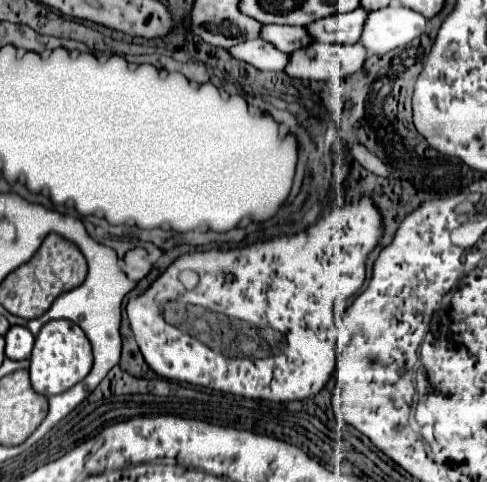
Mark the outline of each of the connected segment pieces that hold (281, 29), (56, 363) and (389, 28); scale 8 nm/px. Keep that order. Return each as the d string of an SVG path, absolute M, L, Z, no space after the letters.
M264 25L262 39L270 41L284 53L294 53L302 47L308 47L314 39L306 27L288 27L288 25Z
M56 319L56 321L48 321L40 329L30 357L30 379L36 393L44 397L64 393L76 383L80 383L90 373L90 369L92 369L90 341L76 323L66 319Z
M392 3L390 7L368 13L360 43L370 55L388 53L396 47L408 45L416 37L424 35L424 31L426 19L420 13L400 3Z

